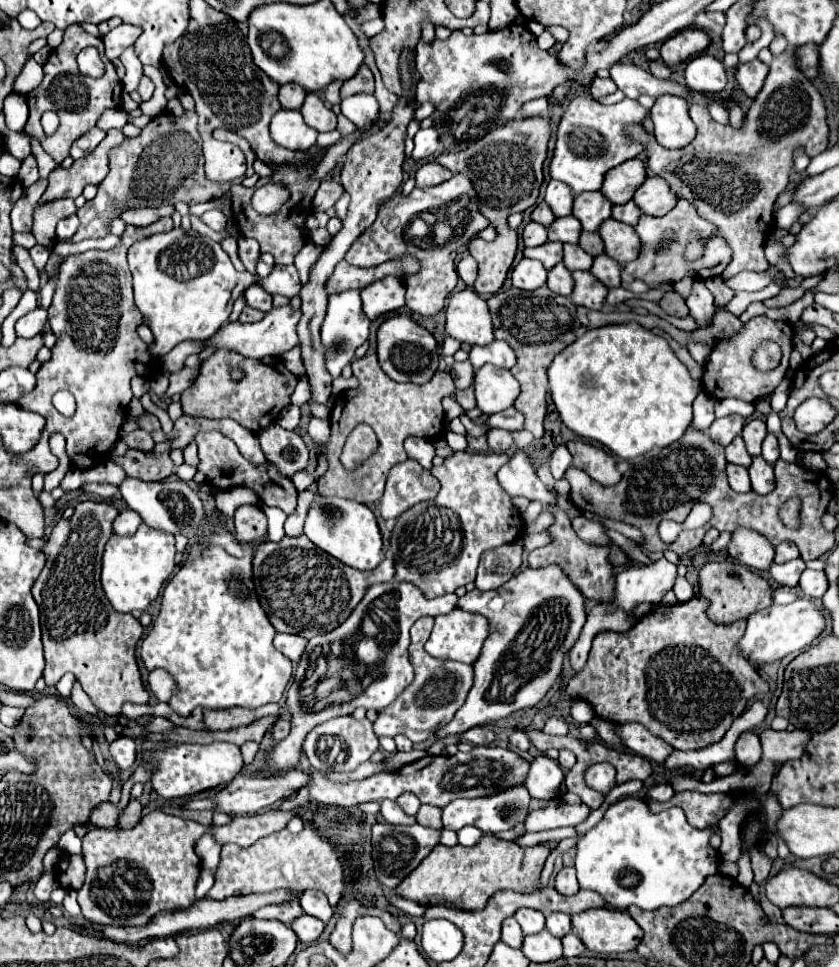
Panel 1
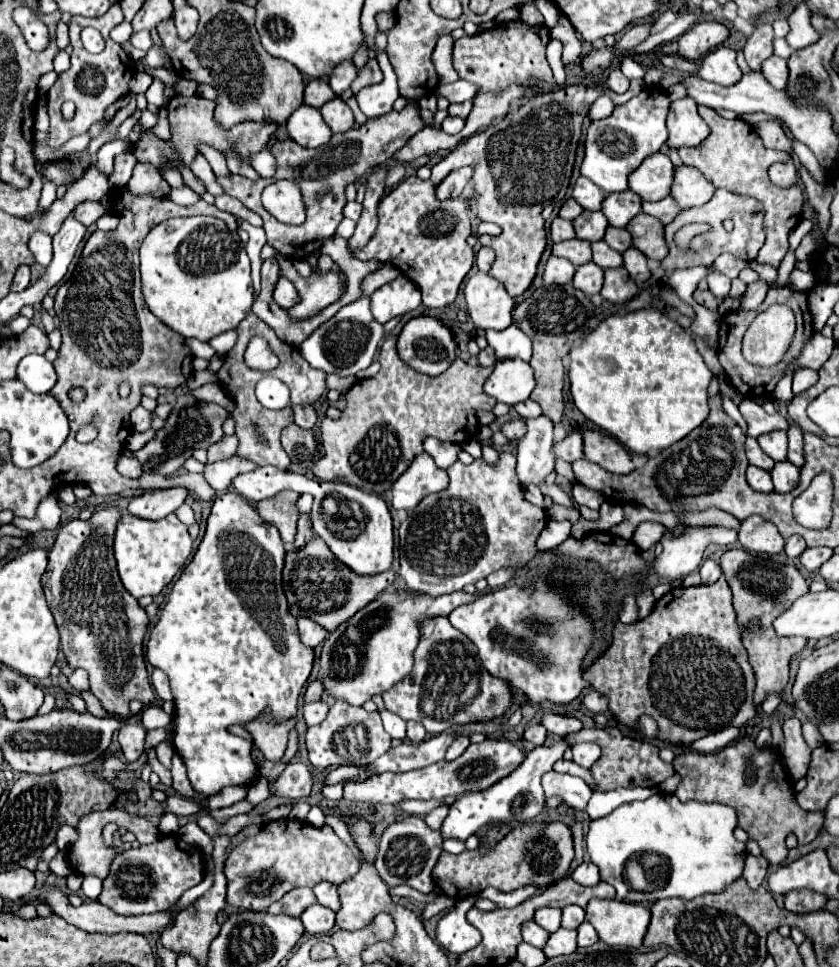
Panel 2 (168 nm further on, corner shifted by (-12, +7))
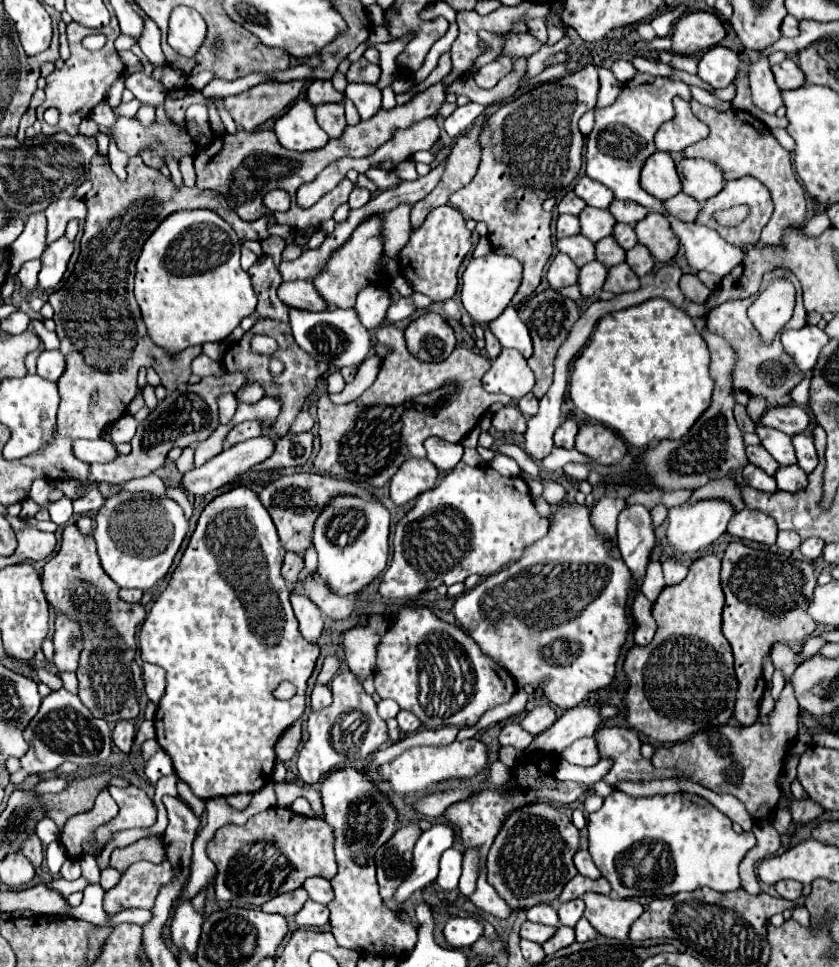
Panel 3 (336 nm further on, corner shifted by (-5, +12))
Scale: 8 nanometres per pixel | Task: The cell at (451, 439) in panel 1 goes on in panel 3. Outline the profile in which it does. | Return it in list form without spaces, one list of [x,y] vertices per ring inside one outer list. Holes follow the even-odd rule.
[[[496,453],[494,459],[492,459],[488,465],[490,465],[494,471],[498,471],[500,475],[504,475],[504,477],[518,477],[518,475],[520,475],[518,463],[516,463],[512,457],[502,455],[502,453]]]

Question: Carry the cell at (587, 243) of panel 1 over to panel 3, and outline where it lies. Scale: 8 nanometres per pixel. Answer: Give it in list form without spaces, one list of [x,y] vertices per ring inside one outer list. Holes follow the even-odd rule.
[[[616,223],[614,225],[614,231],[612,231],[612,237],[616,239],[616,243],[622,247],[622,249],[632,249],[638,239],[636,239],[636,233],[634,233],[634,227],[632,225],[626,225],[626,223]]]

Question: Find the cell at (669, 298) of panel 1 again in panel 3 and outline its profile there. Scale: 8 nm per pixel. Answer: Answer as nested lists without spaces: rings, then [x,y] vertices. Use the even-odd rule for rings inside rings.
[[[682,275],[680,289],[686,295],[686,299],[690,299],[694,303],[704,303],[710,295],[710,289],[696,275]]]

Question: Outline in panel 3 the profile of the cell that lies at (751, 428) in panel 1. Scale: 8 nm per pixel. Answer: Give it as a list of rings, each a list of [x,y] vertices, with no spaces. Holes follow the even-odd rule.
[[[762,425],[756,427],[756,435],[760,437],[762,447],[764,447],[780,465],[792,465],[792,463],[796,463],[790,435],[782,433],[782,431],[778,431],[778,429],[772,429],[772,427],[762,427]]]

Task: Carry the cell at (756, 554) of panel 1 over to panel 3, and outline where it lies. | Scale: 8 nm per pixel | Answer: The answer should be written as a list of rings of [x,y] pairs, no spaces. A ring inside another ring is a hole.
[[[742,509],[728,523],[728,533],[738,539],[748,539],[748,541],[772,545],[772,543],[776,543],[778,529],[776,529],[776,523],[772,517],[768,517],[760,511]]]

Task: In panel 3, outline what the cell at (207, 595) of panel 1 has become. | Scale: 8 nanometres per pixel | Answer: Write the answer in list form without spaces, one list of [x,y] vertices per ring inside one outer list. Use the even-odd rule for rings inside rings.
[[[234,487],[218,497],[214,497],[202,511],[196,531],[178,563],[178,567],[174,569],[168,587],[160,593],[160,597],[154,601],[146,621],[142,623],[140,629],[140,655],[142,661],[160,665],[166,671],[166,693],[162,697],[162,701],[158,703],[158,711],[154,717],[154,725],[156,725],[156,741],[158,745],[172,757],[174,763],[174,771],[176,775],[186,781],[190,785],[190,789],[194,791],[194,795],[198,795],[200,799],[212,799],[212,797],[226,797],[226,795],[234,795],[234,793],[254,793],[258,789],[264,787],[264,783],[270,779],[272,769],[274,769],[274,743],[278,741],[278,737],[304,713],[306,707],[306,681],[314,671],[316,659],[320,655],[320,649],[316,643],[308,643],[304,641],[304,637],[300,637],[298,625],[296,625],[296,617],[292,613],[290,607],[290,599],[288,599],[288,587],[284,585],[284,579],[280,575],[282,569],[282,559],[284,559],[284,547],[280,545],[276,527],[268,515],[268,511],[264,509],[264,505],[260,503],[258,495],[248,489],[248,487]],[[280,681],[290,681],[296,685],[296,695],[288,701],[278,701],[272,697],[272,691],[276,689],[276,685]]]

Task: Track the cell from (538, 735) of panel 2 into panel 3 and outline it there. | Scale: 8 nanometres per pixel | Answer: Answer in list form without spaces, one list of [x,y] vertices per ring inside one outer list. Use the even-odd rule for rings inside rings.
[[[508,723],[500,731],[500,745],[512,745],[518,749],[526,749],[534,737],[528,735],[518,723]]]

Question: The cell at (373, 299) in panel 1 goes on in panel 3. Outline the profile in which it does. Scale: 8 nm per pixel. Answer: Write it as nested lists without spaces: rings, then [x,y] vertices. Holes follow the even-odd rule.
[[[368,285],[358,293],[354,309],[358,311],[358,317],[362,325],[370,331],[378,329],[384,321],[386,309],[396,303],[402,295],[394,287],[380,287],[380,285]]]

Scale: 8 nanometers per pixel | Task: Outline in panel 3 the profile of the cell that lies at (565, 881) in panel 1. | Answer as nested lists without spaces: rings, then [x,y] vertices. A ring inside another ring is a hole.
[[[578,851],[574,855],[574,865],[576,865],[578,873],[584,875],[584,877],[590,877],[590,879],[598,879],[600,877],[600,871],[594,865],[594,861],[592,861],[592,857],[590,857],[588,851]]]

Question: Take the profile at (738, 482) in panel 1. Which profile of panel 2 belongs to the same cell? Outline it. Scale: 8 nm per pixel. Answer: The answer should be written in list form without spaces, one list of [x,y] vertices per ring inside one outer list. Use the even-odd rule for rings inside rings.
[[[749,466],[747,468],[747,482],[757,492],[773,492],[771,474],[761,470],[761,468],[757,468],[757,466]]]

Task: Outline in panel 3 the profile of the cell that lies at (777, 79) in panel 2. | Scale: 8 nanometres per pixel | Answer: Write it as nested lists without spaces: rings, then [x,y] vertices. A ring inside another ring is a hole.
[[[784,59],[782,63],[772,65],[772,73],[776,79],[776,85],[780,89],[798,89],[804,85],[804,73],[792,59]]]

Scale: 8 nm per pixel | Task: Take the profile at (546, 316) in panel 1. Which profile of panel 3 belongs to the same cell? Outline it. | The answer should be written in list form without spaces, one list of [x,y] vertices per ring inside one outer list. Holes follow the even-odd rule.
[[[550,287],[550,289],[544,289],[544,291],[532,295],[530,301],[524,301],[524,305],[520,305],[520,309],[518,309],[518,315],[528,325],[530,337],[532,337],[532,343],[534,343],[534,353],[528,359],[528,365],[536,375],[536,385],[534,385],[532,393],[536,395],[536,399],[542,399],[548,393],[550,385],[552,385],[556,353],[558,353],[560,345],[566,341],[572,325],[578,321],[580,309],[572,299],[560,295],[560,291]]]

